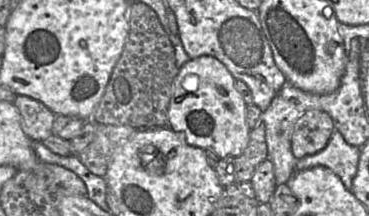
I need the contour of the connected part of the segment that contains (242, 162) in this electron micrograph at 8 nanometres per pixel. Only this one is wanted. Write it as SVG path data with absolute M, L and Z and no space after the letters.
M260 121L251 130L245 151L235 158L235 183L251 182L256 168L268 158L265 125Z

